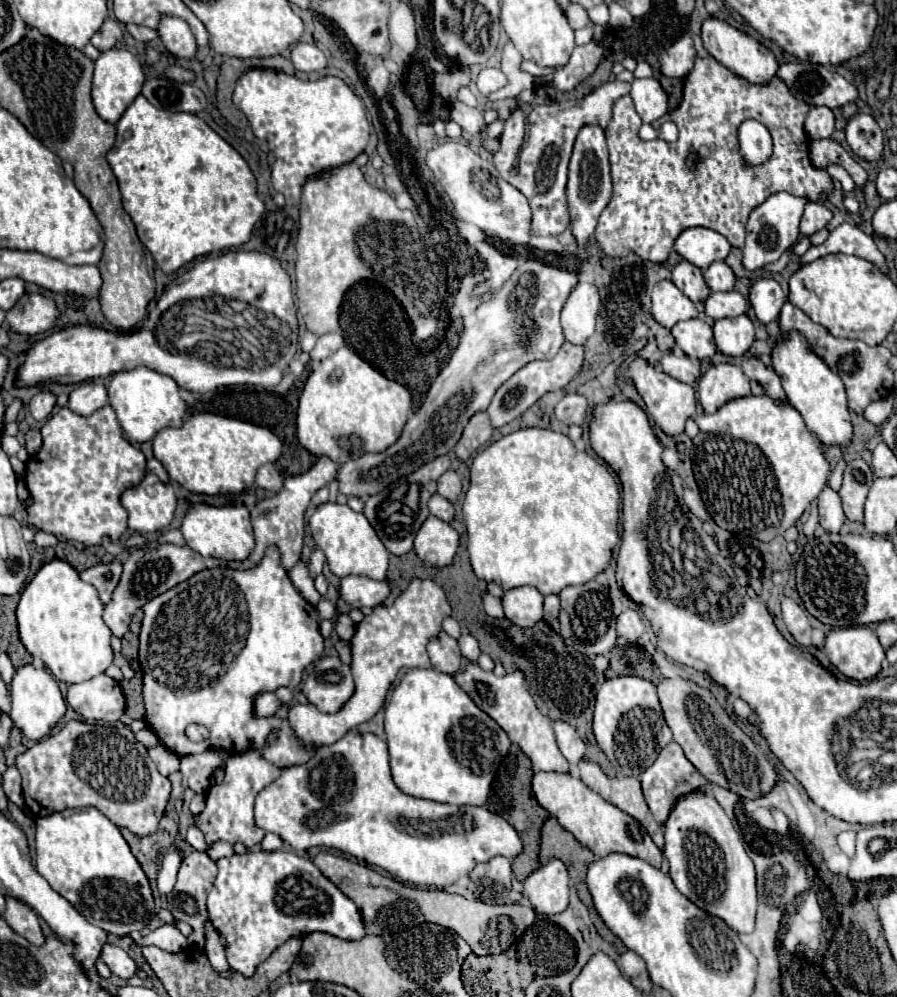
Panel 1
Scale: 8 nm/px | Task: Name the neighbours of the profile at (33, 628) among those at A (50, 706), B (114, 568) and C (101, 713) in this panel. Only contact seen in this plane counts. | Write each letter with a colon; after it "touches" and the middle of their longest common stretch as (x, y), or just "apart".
A: touches (49, 671)
B: touches (92, 586)
C: touches (86, 680)

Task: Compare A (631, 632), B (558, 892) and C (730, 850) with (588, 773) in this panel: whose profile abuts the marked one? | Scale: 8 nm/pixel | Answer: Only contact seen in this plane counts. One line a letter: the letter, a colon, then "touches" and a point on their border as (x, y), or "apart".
A: apart
B: apart
C: touches (663, 839)

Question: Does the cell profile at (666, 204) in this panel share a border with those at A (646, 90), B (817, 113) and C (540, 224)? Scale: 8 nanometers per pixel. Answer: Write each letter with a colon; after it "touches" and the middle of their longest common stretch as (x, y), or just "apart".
A: touches (635, 106)
B: touches (804, 123)
C: touches (612, 109)

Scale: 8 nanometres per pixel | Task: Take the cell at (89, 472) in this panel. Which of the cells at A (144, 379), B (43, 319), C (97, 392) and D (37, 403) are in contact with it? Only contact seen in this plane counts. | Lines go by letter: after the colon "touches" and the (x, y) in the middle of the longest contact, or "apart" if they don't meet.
A: touches (120, 425)
B: apart
C: touches (84, 415)
D: touches (50, 415)

